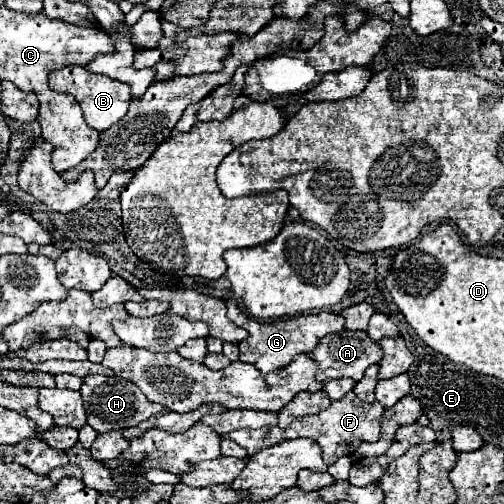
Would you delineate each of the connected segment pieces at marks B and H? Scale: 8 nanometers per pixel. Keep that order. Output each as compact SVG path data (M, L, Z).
M68 66L68 68L60 68L60 70L50 72L48 86L54 92L72 94L78 100L78 104L82 106L86 122L98 132L108 130L112 124L116 124L128 112L128 102L132 100L128 84L112 80L108 76L102 76L102 74L90 74L84 66Z
M86 376L82 384L82 398L84 398L84 408L88 416L88 424L96 432L112 432L112 430L124 430L130 426L140 424L146 418L152 418L164 410L164 406L150 402L144 398L144 394L126 380L120 380L116 376Z

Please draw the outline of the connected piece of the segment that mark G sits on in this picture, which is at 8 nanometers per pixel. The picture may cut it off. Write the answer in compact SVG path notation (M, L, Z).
M320 312L320 314L310 314L310 316L298 314L298 316L282 318L276 322L258 322L258 320L244 322L244 314L238 314L234 322L240 324L244 330L248 330L248 338L238 344L240 360L256 366L260 372L272 372L272 370L284 368L286 364L292 362L296 354L310 352L320 342L320 338L344 328L344 318L334 312Z

